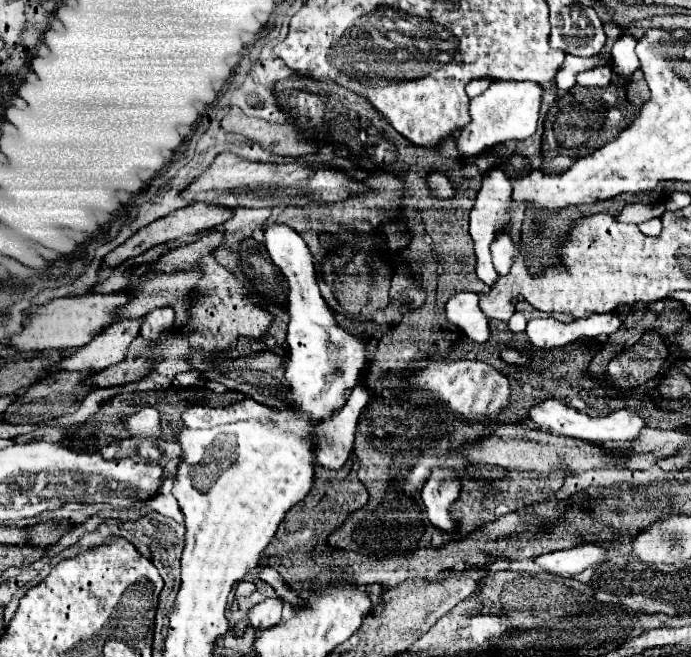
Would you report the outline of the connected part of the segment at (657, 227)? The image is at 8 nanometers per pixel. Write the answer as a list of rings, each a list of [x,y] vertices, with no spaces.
[[[654,218],[638,224],[640,231],[647,236],[658,236],[662,231],[662,223],[660,218]]]

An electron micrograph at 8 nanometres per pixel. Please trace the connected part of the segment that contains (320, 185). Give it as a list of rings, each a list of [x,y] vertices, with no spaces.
[[[219,153],[213,163],[203,171],[189,187],[181,191],[187,203],[201,201],[223,207],[275,207],[275,205],[311,205],[311,203],[333,203],[349,195],[369,191],[367,185],[349,181],[343,175],[325,177],[307,165],[273,165],[273,163],[247,163],[237,159],[233,153]]]

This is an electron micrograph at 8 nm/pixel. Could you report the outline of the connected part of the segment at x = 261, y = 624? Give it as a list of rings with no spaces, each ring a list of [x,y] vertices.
[[[279,597],[265,599],[265,601],[257,603],[257,605],[253,605],[249,609],[249,613],[247,613],[251,627],[259,633],[259,631],[263,631],[267,627],[277,625],[281,621],[281,609],[283,609],[283,601],[279,601]]]

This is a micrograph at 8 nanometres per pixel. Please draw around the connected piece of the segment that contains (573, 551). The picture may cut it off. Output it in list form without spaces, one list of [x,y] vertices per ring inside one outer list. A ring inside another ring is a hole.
[[[587,543],[587,545],[539,555],[533,559],[533,565],[541,571],[575,577],[585,571],[595,571],[597,567],[601,567],[605,563],[605,555],[607,555],[605,547]]]

